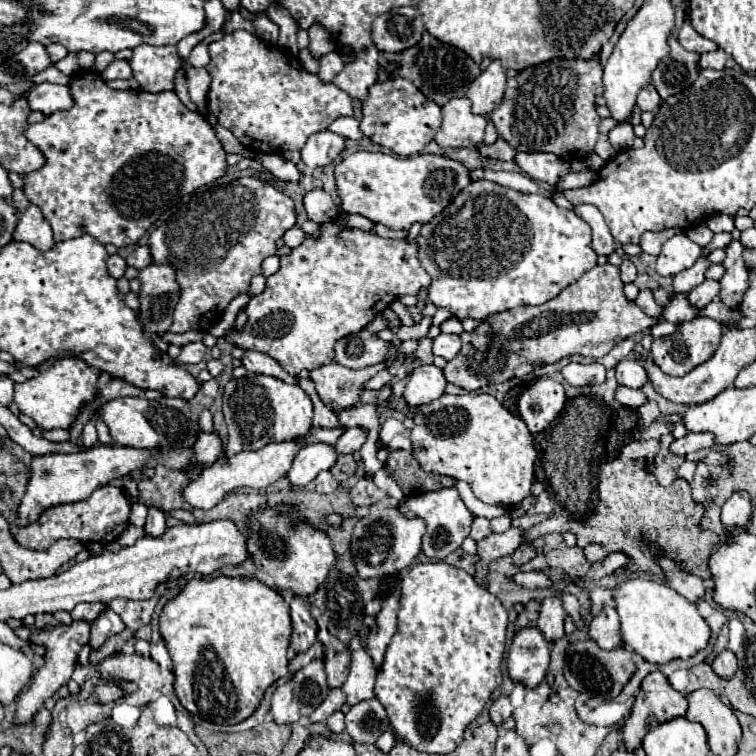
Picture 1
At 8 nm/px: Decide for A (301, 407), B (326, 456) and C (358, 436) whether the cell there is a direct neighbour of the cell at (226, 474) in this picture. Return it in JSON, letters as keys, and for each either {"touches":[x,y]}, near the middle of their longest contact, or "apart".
{"A":{"touches":[272,441]},"B":{"touches":[304,447]},"C":{"touches":[340,435]}}

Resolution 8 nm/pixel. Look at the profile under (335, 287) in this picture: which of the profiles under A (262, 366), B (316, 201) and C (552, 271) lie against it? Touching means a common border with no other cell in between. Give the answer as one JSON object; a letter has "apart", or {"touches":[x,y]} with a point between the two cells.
{"A":{"touches":[273,359]},"B":{"touches":[329,221]},"C":{"touches":[422,265]}}

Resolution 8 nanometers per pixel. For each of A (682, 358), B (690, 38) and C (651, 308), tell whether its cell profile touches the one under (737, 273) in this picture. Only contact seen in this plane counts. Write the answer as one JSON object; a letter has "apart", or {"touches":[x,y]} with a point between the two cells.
{"A":"apart","B":"apart","C":"apart"}

